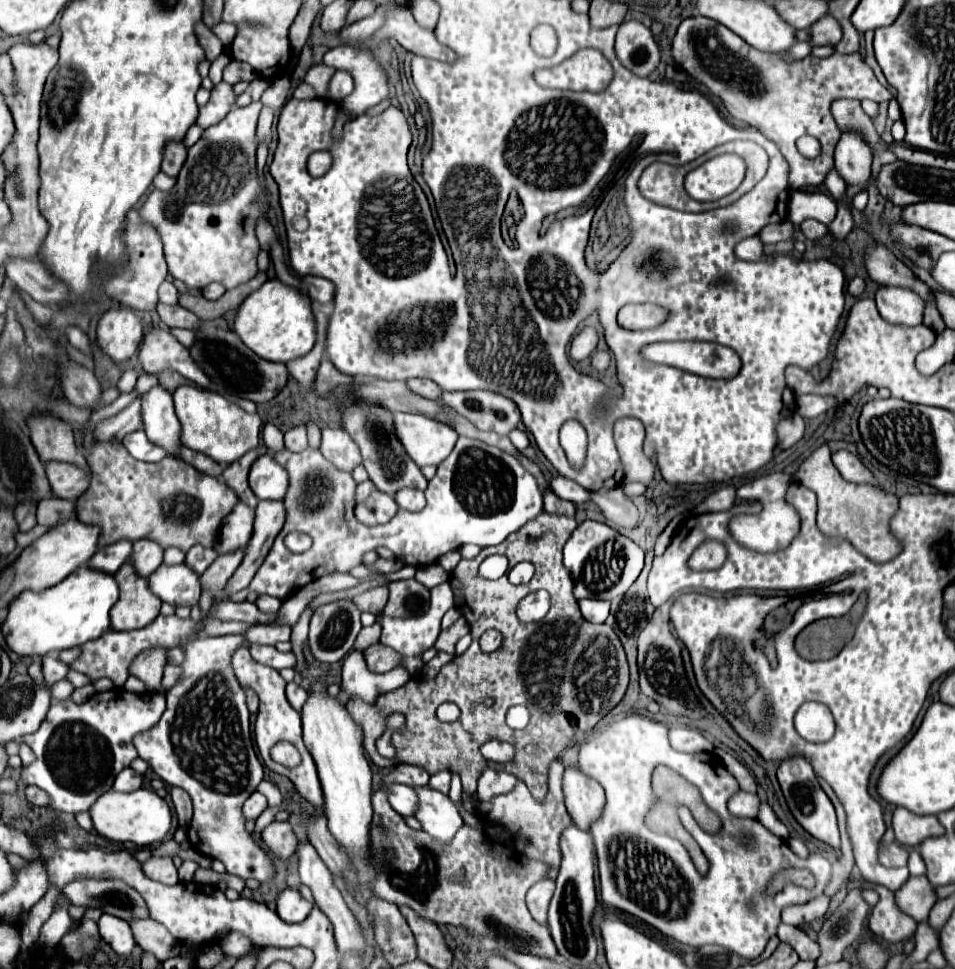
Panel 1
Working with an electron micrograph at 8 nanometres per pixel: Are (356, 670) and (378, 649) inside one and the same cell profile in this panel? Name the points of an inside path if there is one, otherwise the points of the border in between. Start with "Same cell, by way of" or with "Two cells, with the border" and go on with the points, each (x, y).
Two cells, with the border (363, 653), (364, 661), (366, 662), (367, 668), (376, 673), (390, 672), (392, 669), (395, 669), (398, 665), (400, 665)

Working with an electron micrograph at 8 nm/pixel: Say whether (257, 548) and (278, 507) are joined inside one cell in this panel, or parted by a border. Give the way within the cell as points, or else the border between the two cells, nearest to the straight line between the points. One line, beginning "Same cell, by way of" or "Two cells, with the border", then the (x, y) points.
Same cell, by way of (262, 533)

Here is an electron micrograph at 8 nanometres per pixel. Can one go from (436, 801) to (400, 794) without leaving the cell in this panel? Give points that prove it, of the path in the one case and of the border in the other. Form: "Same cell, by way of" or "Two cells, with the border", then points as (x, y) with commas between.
Two cells, with the border (412, 787), (412, 789), (415, 791), (416, 797), (418, 798), (414, 816)

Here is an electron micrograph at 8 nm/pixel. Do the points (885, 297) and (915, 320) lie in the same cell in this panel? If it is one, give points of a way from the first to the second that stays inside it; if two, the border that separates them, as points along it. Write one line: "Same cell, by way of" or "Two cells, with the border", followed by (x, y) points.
Same cell, by way of (903, 302)

